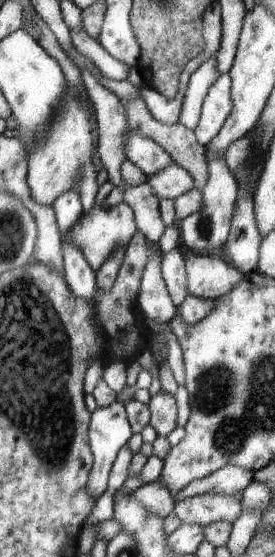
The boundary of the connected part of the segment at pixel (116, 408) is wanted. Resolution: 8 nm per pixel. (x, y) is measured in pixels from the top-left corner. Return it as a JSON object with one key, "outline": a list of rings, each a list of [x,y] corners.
{"outline":[[[117,400],[108,407],[97,407],[97,410],[92,412],[88,430],[88,443],[94,461],[86,484],[86,491],[95,504],[97,499],[101,498],[101,495],[107,490],[107,479],[111,466],[115,462],[115,457],[119,454],[119,450],[127,444],[132,435],[132,428],[130,427],[125,407]]]}

